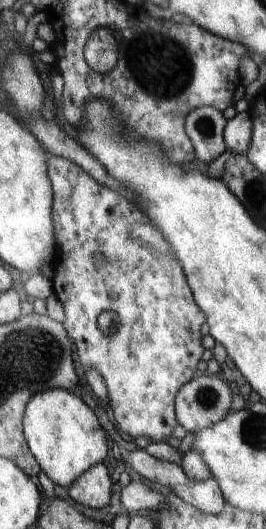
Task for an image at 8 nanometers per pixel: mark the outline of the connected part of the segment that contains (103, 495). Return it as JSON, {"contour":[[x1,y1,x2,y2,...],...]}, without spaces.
{"contour":[[104,463,93,465,86,470,73,485,68,486,68,493,75,502,103,508,111,500,111,478]]}

